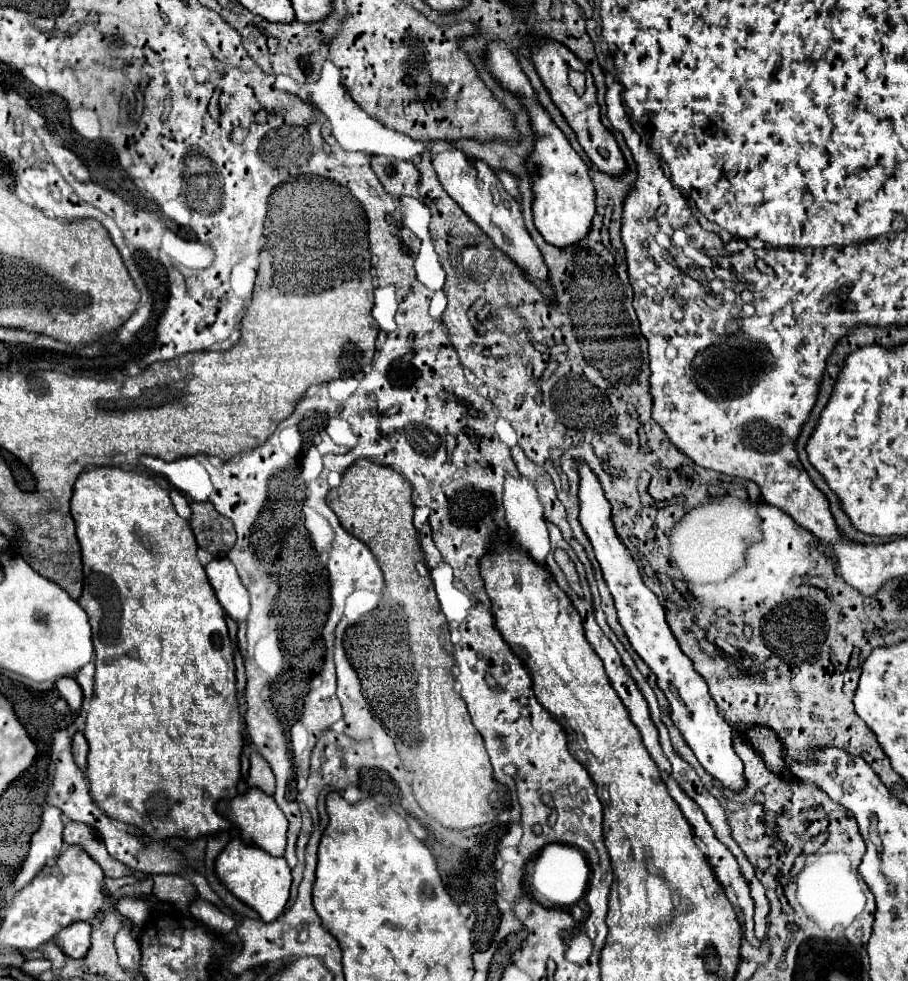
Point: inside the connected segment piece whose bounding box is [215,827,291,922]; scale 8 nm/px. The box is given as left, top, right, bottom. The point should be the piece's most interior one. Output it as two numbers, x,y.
261,881

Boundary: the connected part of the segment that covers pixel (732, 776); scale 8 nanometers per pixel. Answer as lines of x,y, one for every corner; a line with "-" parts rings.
579,466
579,476
581,476
581,486
579,486
579,500
581,500
581,514
579,522
589,536
597,562
601,564
603,578
609,586
609,592
613,594
615,608
619,614
619,622
633,646
633,650
643,658
643,662
653,670
657,676
657,686
663,690
671,704
671,720
679,728
681,736
685,742
691,746
695,752
697,760
701,766
717,780
721,780
727,788
739,790
745,786
743,778
743,762
735,754
731,738
733,730
731,726
719,716
719,710
709,696
707,684
703,676
693,668
693,662
681,652
679,642
675,640
667,620
665,620
665,610
659,604
657,596
643,584
639,568
619,536
615,534
613,522
611,522
611,506
607,498
603,496
603,488
597,480
597,476
585,466

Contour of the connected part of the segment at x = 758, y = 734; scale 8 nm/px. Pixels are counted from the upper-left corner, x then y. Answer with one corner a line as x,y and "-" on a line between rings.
751,728
747,736
755,744
755,748
761,752
769,770
787,772
785,760
781,754
781,742
775,738
775,734
769,728

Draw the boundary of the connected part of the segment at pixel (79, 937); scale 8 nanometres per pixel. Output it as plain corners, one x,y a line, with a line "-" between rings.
75,922
67,928
63,928
57,936
55,942
61,946
61,950
69,958
83,958
91,946
91,924
89,922

